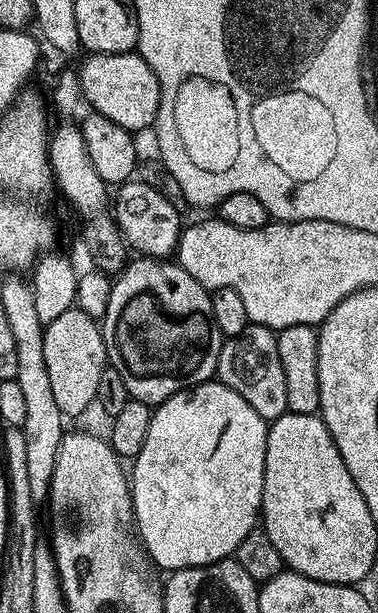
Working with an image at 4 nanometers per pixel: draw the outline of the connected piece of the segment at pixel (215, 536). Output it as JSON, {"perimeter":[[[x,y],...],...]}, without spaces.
{"perimeter":[[[216,380],[200,382],[197,386],[190,386],[188,390],[180,390],[153,410],[151,428],[147,428],[147,440],[143,440],[143,452],[139,452],[139,456],[131,462],[131,493],[136,533],[140,537],[149,561],[158,571],[172,572],[196,566],[210,566],[212,562],[223,562],[230,556],[236,555],[239,544],[243,544],[243,536],[247,536],[247,532],[254,530],[259,522],[268,435],[269,427],[266,419],[261,418],[259,412],[255,412],[255,408],[251,408],[251,404],[247,404],[247,400],[239,396],[239,392],[227,388]]]}

